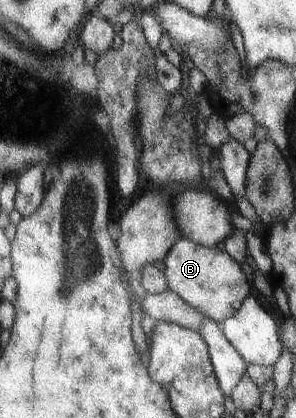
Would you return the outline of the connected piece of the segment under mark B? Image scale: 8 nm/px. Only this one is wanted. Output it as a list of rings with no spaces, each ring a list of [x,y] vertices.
[[[182,237],[165,261],[165,273],[170,287],[190,303],[221,324],[234,317],[252,297],[252,278],[246,266],[242,265],[227,250],[194,243]]]

